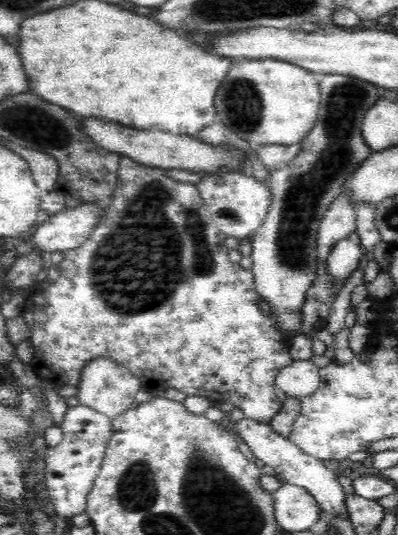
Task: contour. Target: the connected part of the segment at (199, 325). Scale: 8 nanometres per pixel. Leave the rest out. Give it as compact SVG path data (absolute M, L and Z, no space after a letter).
M127 156L120 157L117 187L107 205L105 215L99 219L96 226L90 231L89 237L79 247L63 252L64 259L59 263L60 276L49 287L38 292L39 296L33 299L34 307L31 310L24 310L23 314L31 332L29 340L34 349L33 361L28 366L39 379L42 379L43 385L51 383L62 392L71 392L76 389L80 382L82 369L89 361L96 357L109 357L124 365L141 382L143 379L155 381L155 383L167 381L167 385L165 385L167 389L179 389L185 395L205 397L213 405L229 401L239 407L247 420L270 426L271 421L279 414L279 411L282 411L283 404L289 397L277 387L275 383L277 374L294 359L288 353L287 344L283 342L283 335L271 326L271 320L257 305L262 297L254 289L254 277L252 277L250 269L241 268L239 263L233 263L228 258L229 249L225 246L227 237L212 221L195 184L171 179L166 176L164 171L165 169L162 168L135 162Z

